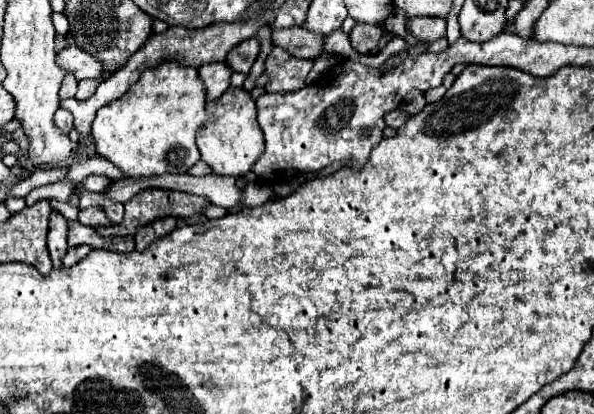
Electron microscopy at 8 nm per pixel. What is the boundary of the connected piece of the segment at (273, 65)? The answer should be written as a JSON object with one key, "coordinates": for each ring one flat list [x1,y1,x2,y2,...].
{"coordinates":[[274,48,266,58,266,74,270,76,270,84,266,86,266,92,300,90,312,66,314,66,312,60,300,60,290,56,282,48]]}

